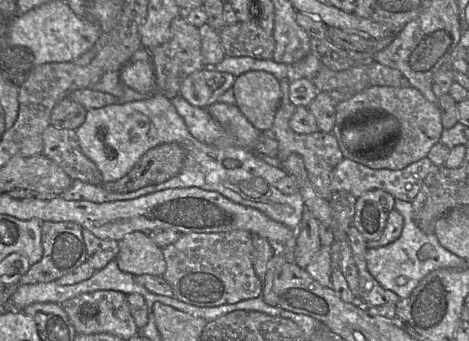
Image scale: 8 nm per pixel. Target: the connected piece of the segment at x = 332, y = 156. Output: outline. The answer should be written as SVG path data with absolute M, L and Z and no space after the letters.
M285 79L280 81L280 86L283 91L281 91L281 100L271 128L278 142L278 153L276 159L282 162L290 154L294 153L299 155L304 162L308 178L312 183L314 190L319 196L329 200L331 196L331 173L343 159L337 140L332 133L317 131L310 134L298 134L294 132L289 126L290 118L296 108L296 106L291 102L289 96L290 80Z

